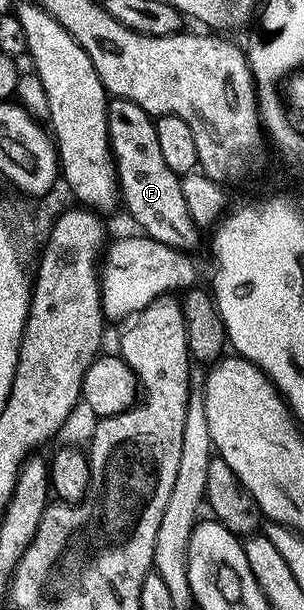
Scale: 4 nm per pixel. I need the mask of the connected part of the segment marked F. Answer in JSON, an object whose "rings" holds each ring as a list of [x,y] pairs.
{"rings":[[[109,100],[109,145],[117,163],[117,183],[123,208],[133,215],[144,235],[178,250],[193,250],[201,240],[199,224],[188,212],[181,189],[182,177],[167,166],[159,151],[159,138],[154,117],[134,100]]]}

